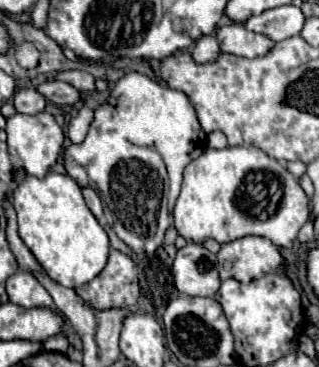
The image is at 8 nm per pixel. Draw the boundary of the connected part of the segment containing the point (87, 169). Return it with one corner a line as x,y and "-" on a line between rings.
129,71
115,83
115,87
109,91
107,101
95,109
95,117
99,117
99,121
93,119
85,141
79,145
71,143
63,149
63,165
79,187
91,185
99,195
103,195
101,201
105,215
109,219
109,225
113,223
111,227
117,237
125,241
131,251
143,251
151,255
163,243
161,237
165,236
166,230
173,225
172,210
183,181
183,169
189,165
189,161
205,151
207,135
203,133
197,121
195,107
189,97
185,97
185,93
163,87
139,71

